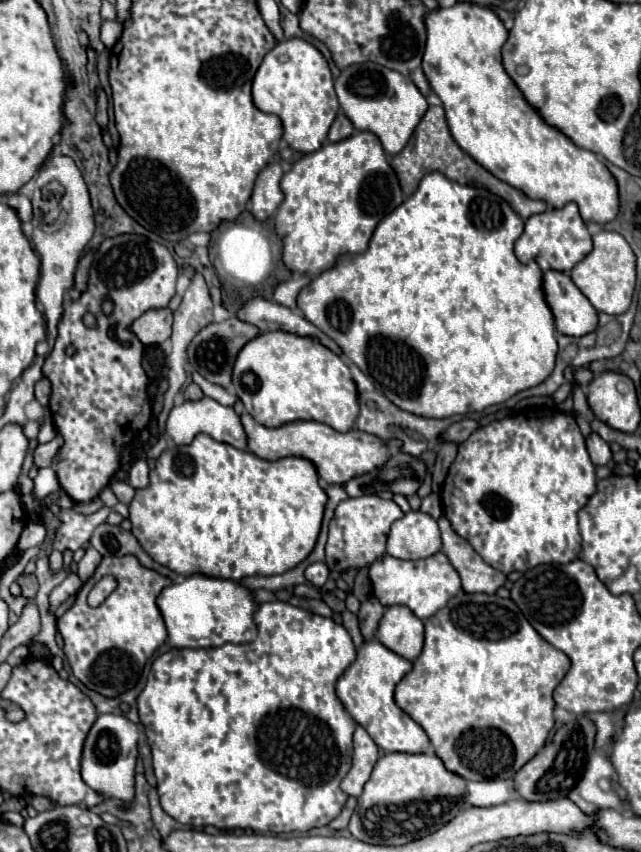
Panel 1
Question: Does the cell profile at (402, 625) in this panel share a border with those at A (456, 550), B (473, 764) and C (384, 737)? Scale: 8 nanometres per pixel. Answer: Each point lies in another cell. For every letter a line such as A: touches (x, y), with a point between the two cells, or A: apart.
A: apart
B: touches (423, 641)
C: touches (393, 651)

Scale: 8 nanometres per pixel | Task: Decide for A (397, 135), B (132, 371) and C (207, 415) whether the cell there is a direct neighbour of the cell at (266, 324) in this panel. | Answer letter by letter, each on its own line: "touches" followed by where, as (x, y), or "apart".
A: apart
B: apart
C: apart

